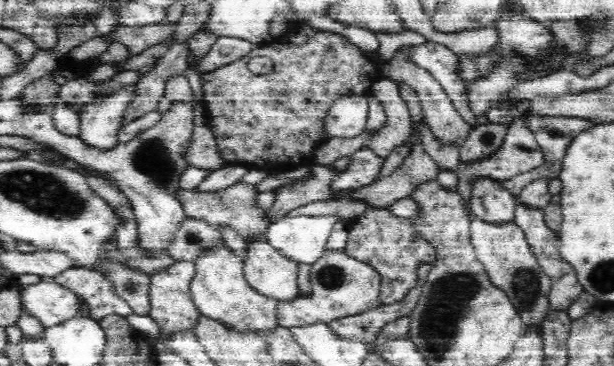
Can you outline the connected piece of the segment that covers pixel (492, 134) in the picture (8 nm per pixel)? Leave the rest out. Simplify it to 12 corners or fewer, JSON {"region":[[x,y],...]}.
{"region":[[505,124],[472,126],[460,163],[491,158],[502,149]]}

